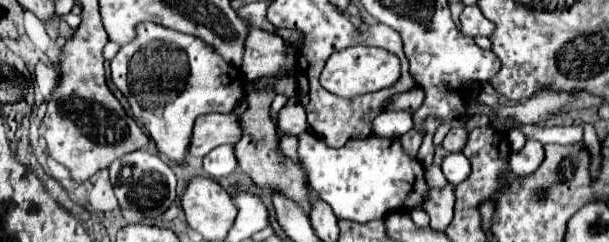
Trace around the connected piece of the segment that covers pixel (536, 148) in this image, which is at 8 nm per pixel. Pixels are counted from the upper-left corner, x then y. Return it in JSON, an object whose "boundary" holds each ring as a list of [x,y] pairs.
{"boundary":[[[526,140],[520,152],[510,154],[510,172],[504,176],[504,182],[510,182],[522,174],[532,174],[540,166],[540,160],[544,160],[542,144],[538,140]]]}

